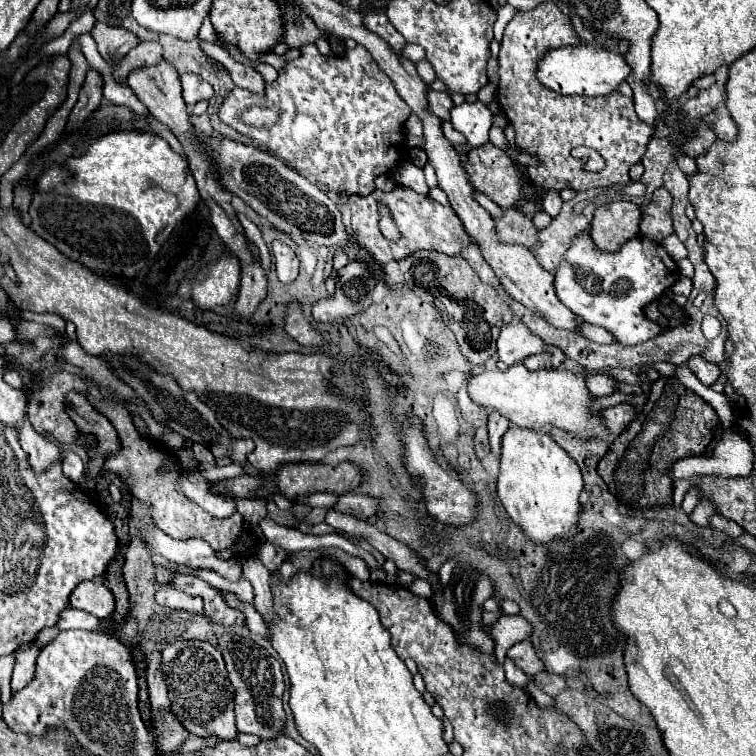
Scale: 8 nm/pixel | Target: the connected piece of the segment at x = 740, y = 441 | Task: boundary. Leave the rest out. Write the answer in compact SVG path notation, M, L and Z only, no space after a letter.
M723 429L711 457L679 459L671 467L671 479L689 479L695 475L747 477L753 473L753 449L745 437Z

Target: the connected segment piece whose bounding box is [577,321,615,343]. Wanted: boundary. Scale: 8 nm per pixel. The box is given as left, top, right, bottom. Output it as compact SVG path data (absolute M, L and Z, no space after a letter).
M579 321L577 329L579 329L581 335L585 335L591 341L597 341L597 343L615 343L613 335L609 335L609 331L605 331L599 325L593 325L593 323L587 323L587 321Z

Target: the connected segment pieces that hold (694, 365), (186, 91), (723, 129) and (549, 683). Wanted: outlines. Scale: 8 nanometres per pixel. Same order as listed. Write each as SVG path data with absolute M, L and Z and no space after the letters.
M701 355L691 357L691 359L687 361L687 365L689 365L689 369L701 379L703 385L711 385L711 383L715 383L715 381L719 379L719 375L721 375L721 369L719 369L717 365L713 365L713 363L705 361Z
M185 73L181 77L181 83L183 83L183 99L187 105L195 105L199 99L213 97L213 87L195 73Z
M721 107L715 111L715 119L711 121L711 125L713 125L713 131L717 133L717 137L723 141L733 141L737 137L737 127L735 127L733 119Z
M541 671L535 675L535 683L537 687L541 687L547 695L557 695L559 691L565 689L565 679L559 677L559 675L553 675L553 673L547 673L547 671Z

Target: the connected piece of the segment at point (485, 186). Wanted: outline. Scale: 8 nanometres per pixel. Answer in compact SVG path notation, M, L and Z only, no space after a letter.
M485 143L477 149L469 149L463 169L471 187L485 193L499 207L515 207L515 201L521 199L521 173L515 169L515 163L495 145Z

